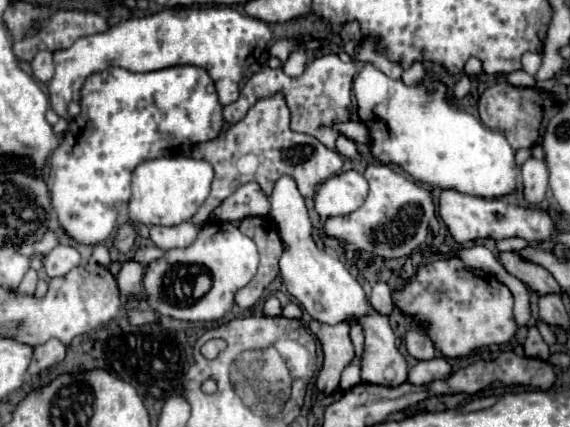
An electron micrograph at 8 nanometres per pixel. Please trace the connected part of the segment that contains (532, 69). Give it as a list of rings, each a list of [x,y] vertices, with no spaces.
[[[526,53],[522,57],[522,69],[530,75],[534,75],[538,71],[540,63],[542,63],[542,53]]]

